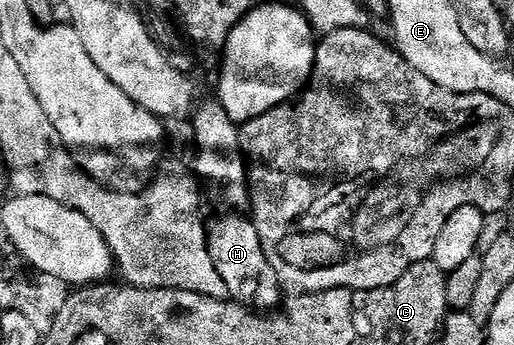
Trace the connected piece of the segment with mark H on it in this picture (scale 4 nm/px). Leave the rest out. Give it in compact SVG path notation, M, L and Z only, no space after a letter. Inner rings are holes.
M240 213L224 214L228 215L214 220L213 223L211 220L208 227L208 248L214 261L214 269L218 269L222 281L226 281L228 299L257 313L275 312L281 306L282 284L272 266L266 261L264 246L258 237L255 223L251 218L244 216L243 219L240 216L243 214Z

